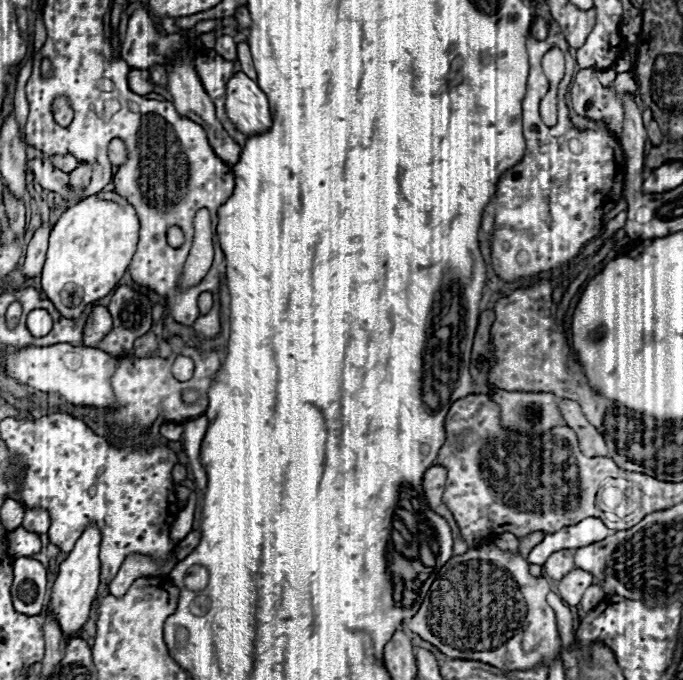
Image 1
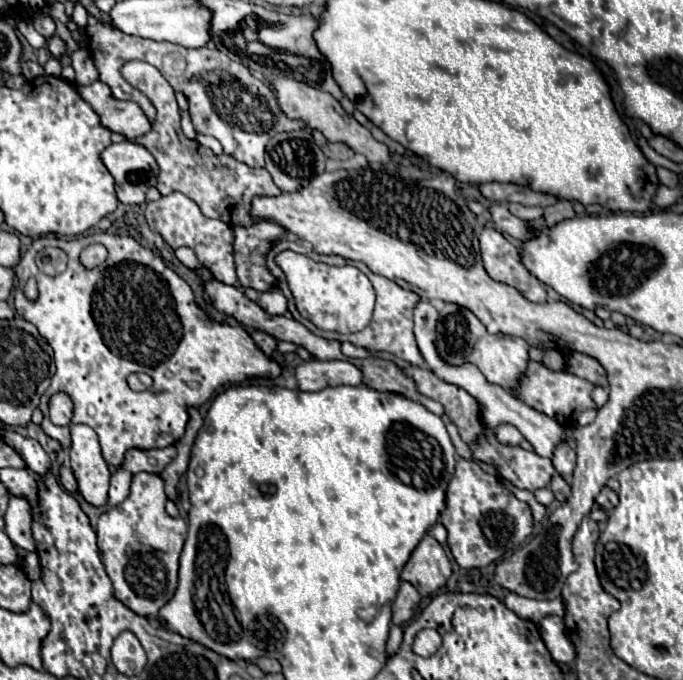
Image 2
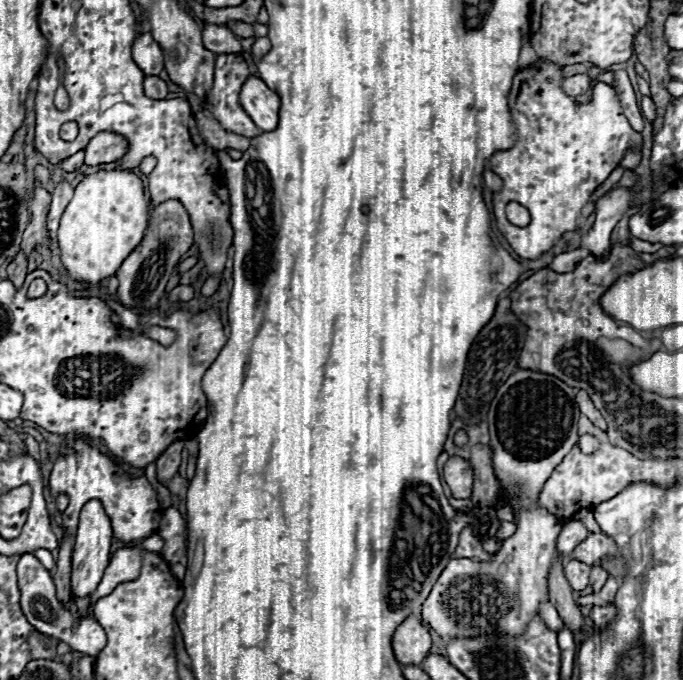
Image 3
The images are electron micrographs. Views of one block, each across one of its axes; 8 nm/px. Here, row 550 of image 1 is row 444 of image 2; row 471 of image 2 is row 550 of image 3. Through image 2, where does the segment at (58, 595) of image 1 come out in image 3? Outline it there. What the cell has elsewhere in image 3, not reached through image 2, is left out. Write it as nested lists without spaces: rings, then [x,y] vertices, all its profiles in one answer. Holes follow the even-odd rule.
[[[90,500],[84,504],[80,512],[80,526],[76,532],[76,542],[72,550],[72,576],[70,576],[70,588],[74,598],[86,598],[92,596],[94,590],[98,588],[102,574],[108,566],[108,556],[110,556],[110,544],[112,544],[112,526],[110,518],[106,516],[102,504],[98,500]]]

